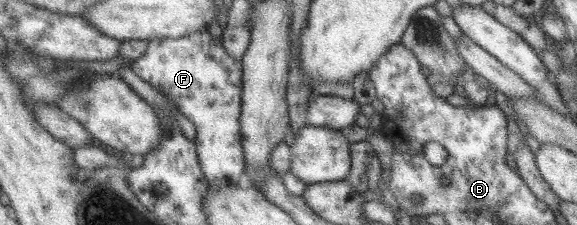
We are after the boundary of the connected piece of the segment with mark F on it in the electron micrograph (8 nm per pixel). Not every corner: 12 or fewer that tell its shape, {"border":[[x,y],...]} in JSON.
{"border":[[207,29],[129,68],[194,124],[207,185],[245,172],[242,61]]}

